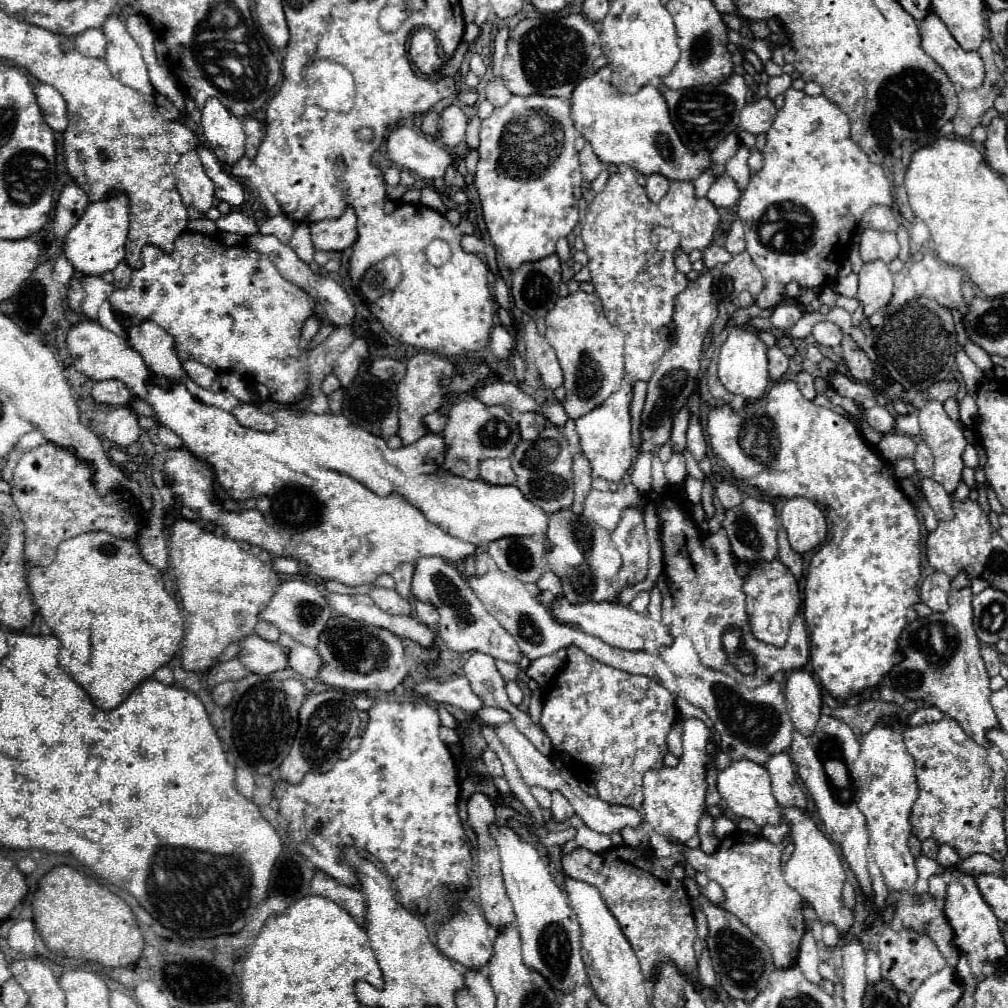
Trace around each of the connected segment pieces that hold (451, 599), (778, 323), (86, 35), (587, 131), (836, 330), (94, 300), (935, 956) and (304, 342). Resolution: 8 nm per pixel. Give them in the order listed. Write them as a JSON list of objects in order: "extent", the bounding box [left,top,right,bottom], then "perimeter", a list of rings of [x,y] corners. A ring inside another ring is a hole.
[{"extent":[413,556,521,662],"perimeter":[[[427,556],[415,562],[415,574],[413,574],[413,594],[421,602],[431,602],[439,610],[439,636],[451,648],[453,652],[483,652],[497,660],[507,662],[519,662],[521,650],[513,636],[487,612],[483,602],[473,594],[473,590],[467,586],[461,572],[455,568],[455,564],[439,558],[439,556]]]},{"extent":[769,304,803,330],"perimeter":[[[777,304],[769,316],[771,324],[775,330],[787,330],[791,328],[799,318],[803,316],[803,312],[795,306],[795,304]]]},{"extent":[75,28,107,58],"perimeter":[[[91,28],[91,30],[85,30],[85,32],[75,36],[75,48],[83,56],[103,58],[105,56],[105,46],[107,46],[107,40],[105,40],[101,28]]]},{"extent":[571,66,711,180],"perimeter":[[[603,66],[593,76],[577,84],[571,100],[571,118],[575,128],[605,164],[627,164],[645,176],[663,174],[669,180],[695,180],[711,164],[711,154],[707,150],[691,152],[679,140],[669,118],[667,102],[653,84],[643,86],[637,96],[623,94],[611,84],[611,68]]]},{"extent":[813,322,843,348],"perimeter":[[[819,322],[819,324],[813,328],[813,338],[815,338],[817,344],[827,346],[827,348],[833,348],[833,346],[839,346],[839,344],[841,344],[843,332],[841,332],[841,328],[835,326],[833,322]]]},{"extent":[83,276,115,320],"perimeter":[[[87,276],[83,280],[83,288],[85,288],[85,300],[83,300],[83,316],[89,320],[97,320],[97,312],[99,306],[109,298],[109,294],[115,290],[113,284],[103,282],[101,276]]]},{"extent":[877,930,959,994],"perimeter":[[[885,930],[879,936],[877,952],[879,952],[879,958],[881,958],[883,978],[889,980],[889,982],[893,982],[895,988],[899,988],[899,992],[905,992],[905,994],[913,994],[921,986],[921,982],[925,978],[929,978],[931,974],[939,972],[945,964],[946,966],[953,966],[955,968],[959,959],[955,958],[955,956],[953,958],[943,958],[941,952],[937,950],[937,946],[933,944],[933,940],[929,936],[917,934],[913,930],[901,930],[901,932]]]},{"extent":[299,314,321,350],"perimeter":[[[313,314],[313,316],[305,322],[305,326],[303,326],[303,334],[301,334],[301,342],[299,342],[299,348],[301,348],[301,350],[305,350],[305,348],[309,346],[311,338],[317,334],[319,326],[321,326],[321,322],[319,322],[317,314]]]}]

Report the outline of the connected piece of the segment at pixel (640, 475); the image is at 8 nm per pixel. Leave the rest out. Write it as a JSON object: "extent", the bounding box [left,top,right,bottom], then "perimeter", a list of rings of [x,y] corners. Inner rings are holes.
{"extent":[631,456,653,492],"perimeter":[[[637,456],[633,464],[633,474],[631,482],[637,486],[639,492],[649,492],[651,490],[651,458],[653,456]]]}

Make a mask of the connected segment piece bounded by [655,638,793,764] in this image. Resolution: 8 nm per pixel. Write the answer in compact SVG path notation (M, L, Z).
M675 638L669 646L655 648L655 652L673 670L677 680L677 696L685 698L693 706L699 706L711 718L717 734L721 736L721 750L727 752L731 760L747 758L755 760L757 764L765 764L769 756L779 754L791 746L793 724L787 712L783 688L775 680L751 690L719 670L705 668L699 662L691 640L687 638Z

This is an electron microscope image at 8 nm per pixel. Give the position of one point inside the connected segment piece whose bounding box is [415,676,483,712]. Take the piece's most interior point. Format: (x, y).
(457, 692)

